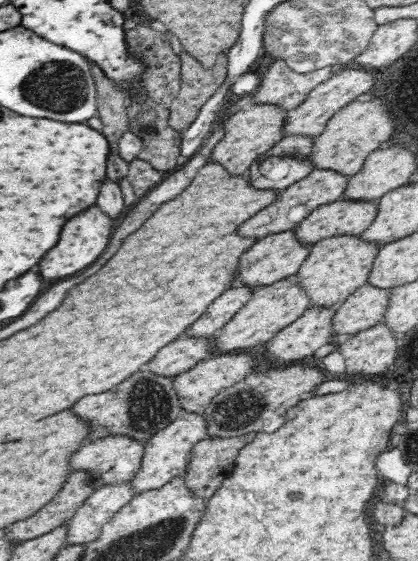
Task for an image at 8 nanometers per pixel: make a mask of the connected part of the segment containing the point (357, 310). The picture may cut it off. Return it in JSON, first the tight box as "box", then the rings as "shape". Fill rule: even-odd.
{"box":[332,284,389,335],"shape":[[[364,284],[351,293],[332,315],[332,333],[354,335],[382,322],[389,290]]]}

